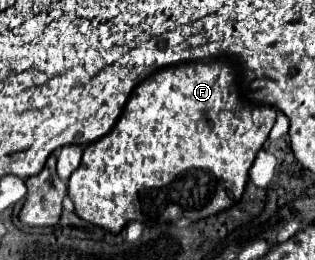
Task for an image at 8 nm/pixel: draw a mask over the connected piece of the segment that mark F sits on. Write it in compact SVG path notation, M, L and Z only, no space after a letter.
M208 60L162 68L132 90L114 128L86 146L80 168L68 180L68 196L82 220L112 234L134 220L154 226L178 218L196 222L214 216L240 200L250 166L274 122L274 108L246 104L238 96L238 68L232 62Z

